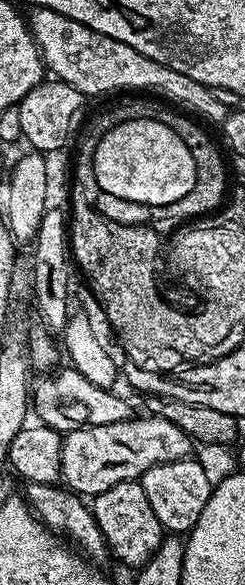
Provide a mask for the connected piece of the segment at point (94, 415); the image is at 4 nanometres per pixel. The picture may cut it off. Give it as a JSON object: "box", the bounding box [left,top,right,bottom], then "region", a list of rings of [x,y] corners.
{"box":[31,370,130,433],"region":[[[61,370],[42,374],[45,376],[38,383],[36,380],[31,387],[31,407],[44,426],[68,433],[91,425],[111,425],[115,421],[130,418],[129,403],[120,399],[115,393],[116,390],[91,385],[91,381],[87,381],[87,377],[83,377],[83,373],[78,371]]]}

